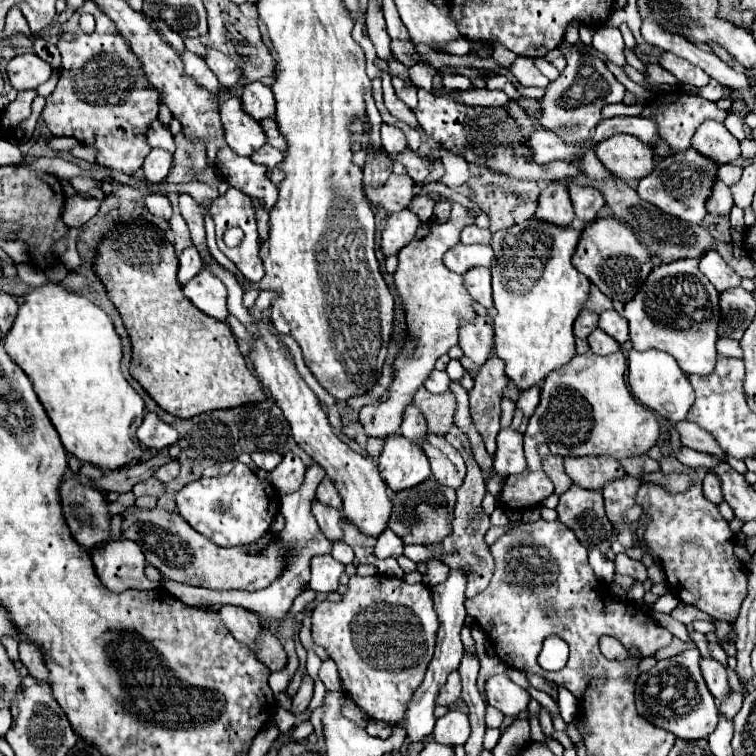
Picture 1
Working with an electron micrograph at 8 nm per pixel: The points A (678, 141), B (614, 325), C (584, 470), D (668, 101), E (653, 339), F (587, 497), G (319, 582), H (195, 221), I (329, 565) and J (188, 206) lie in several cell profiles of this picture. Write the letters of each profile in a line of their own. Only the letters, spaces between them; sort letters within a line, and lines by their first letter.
A D
B
C
E
F
G I
H J

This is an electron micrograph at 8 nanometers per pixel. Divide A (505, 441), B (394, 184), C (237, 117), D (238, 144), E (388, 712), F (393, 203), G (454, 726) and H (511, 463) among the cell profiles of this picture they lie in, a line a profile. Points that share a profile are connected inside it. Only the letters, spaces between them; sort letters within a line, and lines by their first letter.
A H
B F
C D
E
G

